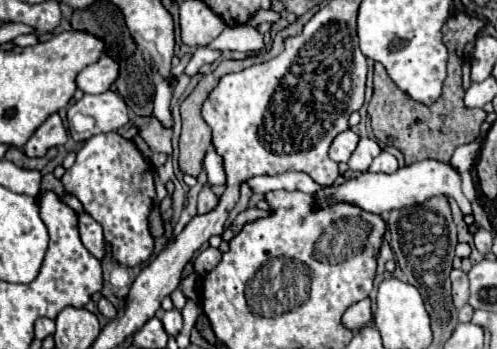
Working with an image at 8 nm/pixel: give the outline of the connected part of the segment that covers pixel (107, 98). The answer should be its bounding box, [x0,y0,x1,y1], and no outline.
[67,90,129,140]

